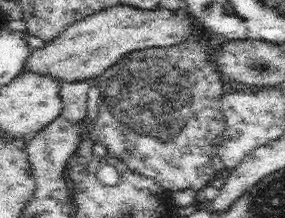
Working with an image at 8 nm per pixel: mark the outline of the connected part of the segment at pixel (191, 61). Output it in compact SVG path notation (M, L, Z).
M190 39L185 43L177 44L173 47L148 47L142 48L142 50L134 50L118 58L118 60L108 66L104 72L96 74L96 79L101 88L101 96L99 97L97 110L92 118L95 120L93 131L99 134L98 140L106 146L110 154L124 161L124 163L128 165L128 168L158 181L158 184L161 184L168 191L184 190L187 188L199 191L203 186L208 185L215 175L211 161L215 155L219 155L219 151L221 150L220 138L225 130L225 117L223 116L219 102L220 96L223 94L225 78L211 51L208 48L202 48L204 44L204 42L198 39Z

